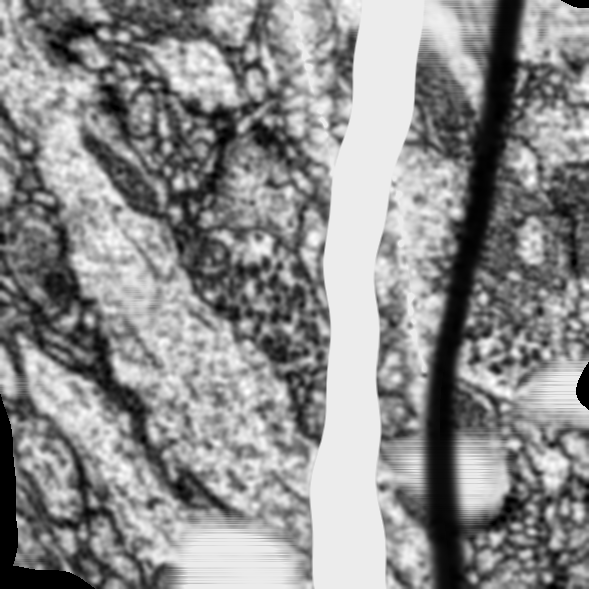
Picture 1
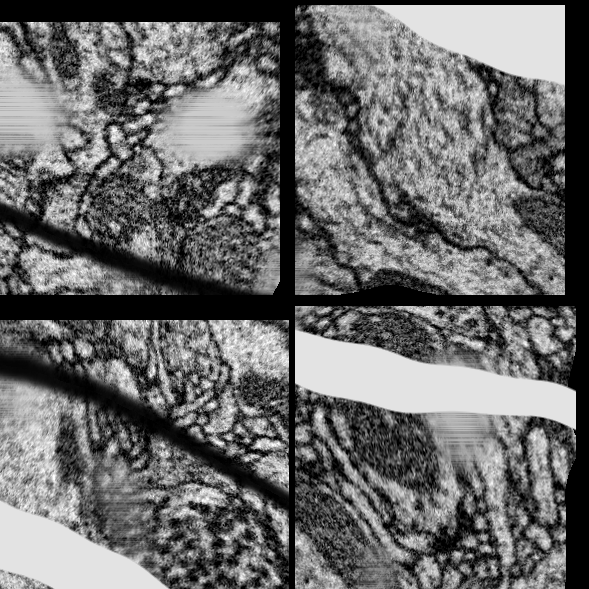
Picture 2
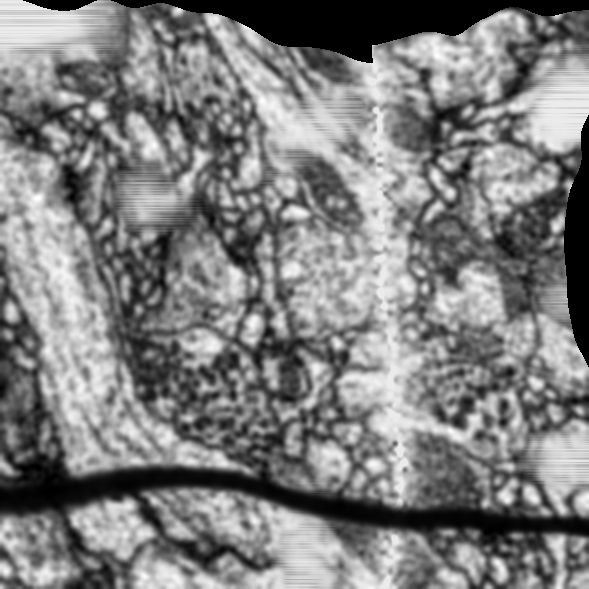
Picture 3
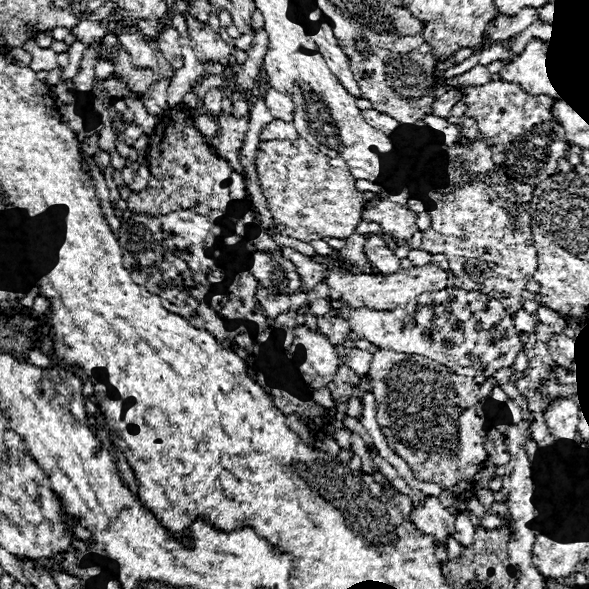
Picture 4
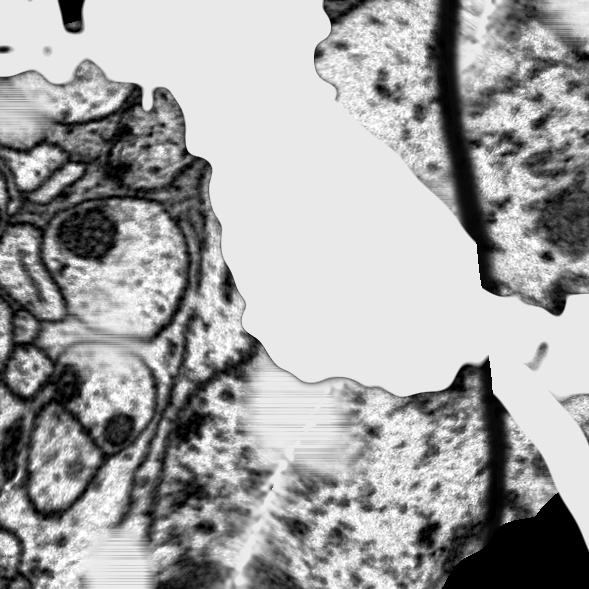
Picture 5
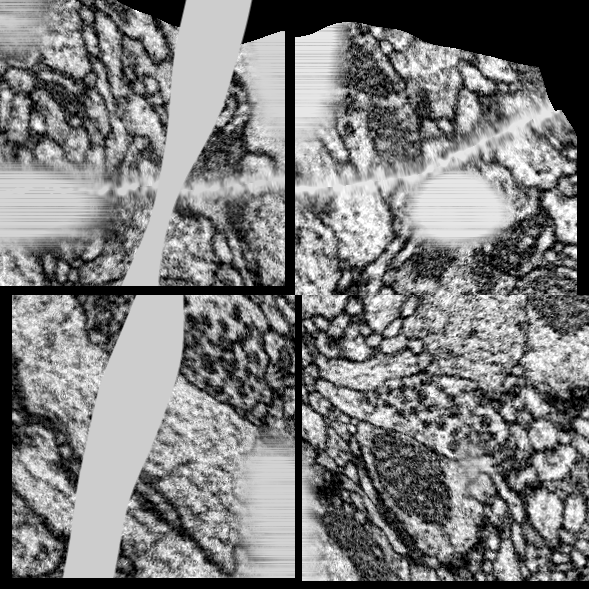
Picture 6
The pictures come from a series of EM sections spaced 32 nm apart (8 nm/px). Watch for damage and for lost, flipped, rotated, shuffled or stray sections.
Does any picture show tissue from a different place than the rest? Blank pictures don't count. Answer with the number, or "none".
5

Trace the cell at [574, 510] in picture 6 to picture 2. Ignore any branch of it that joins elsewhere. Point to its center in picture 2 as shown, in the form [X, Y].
[560, 455]

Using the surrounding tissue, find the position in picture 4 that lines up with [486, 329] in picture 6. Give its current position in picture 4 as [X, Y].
[498, 246]

